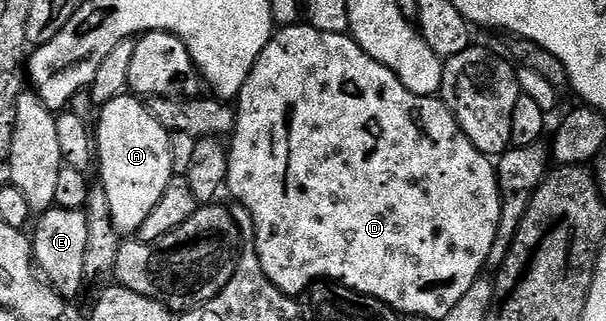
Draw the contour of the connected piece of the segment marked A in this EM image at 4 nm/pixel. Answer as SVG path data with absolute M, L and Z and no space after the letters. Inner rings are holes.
M122 94L107 102L100 109L96 124L95 164L98 169L101 167L99 187L107 194L118 233L135 234L147 214L155 210L159 198L163 198L163 190L167 190L167 182L171 182L175 174L169 141L171 133L154 118L146 101L133 94Z

